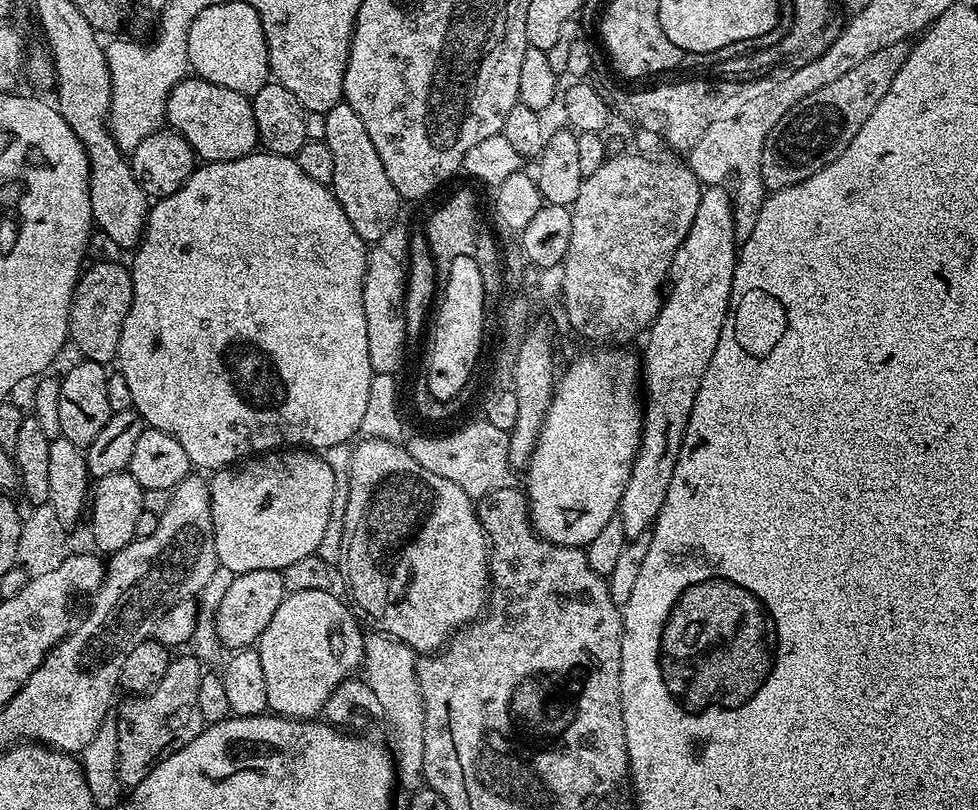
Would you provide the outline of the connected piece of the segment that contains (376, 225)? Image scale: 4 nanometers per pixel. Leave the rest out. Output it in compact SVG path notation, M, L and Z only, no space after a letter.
M341 102L325 112L324 117L326 118L324 143L330 146L330 154L334 154L334 178L330 185L332 193L338 198L342 210L346 210L350 226L358 230L362 239L366 242L383 241L380 239L396 224L402 197L398 190L394 190L394 182L386 178L382 158L378 158L378 150L374 150L374 142L370 142L370 134L366 134L362 118L354 114L352 107L347 102Z

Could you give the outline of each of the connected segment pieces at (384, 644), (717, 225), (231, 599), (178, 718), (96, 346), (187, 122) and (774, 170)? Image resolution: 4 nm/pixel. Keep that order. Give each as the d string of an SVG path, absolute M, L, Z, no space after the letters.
M368 634L364 638L364 662L362 665L363 679L368 681L370 690L378 698L379 704L384 711L383 719L392 723L392 744L396 747L396 779L399 787L405 788L405 793L411 794L425 783L424 778L424 703L422 694L418 690L418 674L416 673L416 662L418 653L410 646L406 646L393 636L383 634Z
M724 186L705 187L690 232L686 234L685 240L673 256L670 271L672 293L669 296L667 293L663 297L656 319L652 321L646 332L648 345L644 348L644 356L642 352L644 425L640 431L638 454L630 470L630 482L626 482L626 490L622 490L622 502L618 513L618 519L622 522L622 530L628 541L638 538L638 534L652 531L652 525L656 523L658 514L662 510L662 502L666 502L666 490L670 490L670 478L674 478L678 450L684 441L688 415L694 410L694 398L698 394L702 374L706 374L706 366L710 366L710 358L714 358L714 350L718 350L718 338L728 317L728 300L733 294L732 279L738 259L738 243L733 225L732 198L729 189Z
M250 570L233 575L222 602L218 602L214 610L214 631L217 640L228 650L253 647L266 630L266 626L270 626L270 618L274 618L274 610L282 606L285 595L281 571Z
M195 655L169 659L166 674L151 690L132 694L118 704L118 756L117 774L123 787L131 790L150 774L160 760L182 750L205 730L202 710L198 710L198 682L205 669Z
M92 262L81 271L80 280L72 295L68 338L85 360L93 360L108 366L117 359L122 338L122 326L126 326L126 314L130 314L132 301L132 274L120 262Z
M185 78L174 86L168 99L166 124L171 131L184 136L197 157L204 162L237 160L258 148L251 99L234 90L226 90L226 86L199 78Z
M907 41L884 46L877 53L870 54L860 65L854 66L849 73L842 74L837 81L802 98L797 106L792 106L782 116L764 140L760 163L760 176L769 193L804 181L825 168L849 145L883 95L890 90L895 75L906 62L910 48Z

